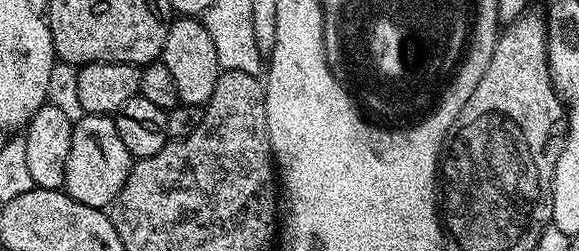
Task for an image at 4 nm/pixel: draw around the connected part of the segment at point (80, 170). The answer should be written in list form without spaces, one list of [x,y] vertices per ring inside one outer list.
[[[85,113],[78,122],[72,124],[70,157],[66,157],[63,190],[74,201],[82,201],[82,205],[107,208],[116,200],[116,194],[122,189],[122,185],[126,185],[126,177],[133,162],[126,145],[122,145],[122,137],[118,137],[115,118],[112,115]]]

